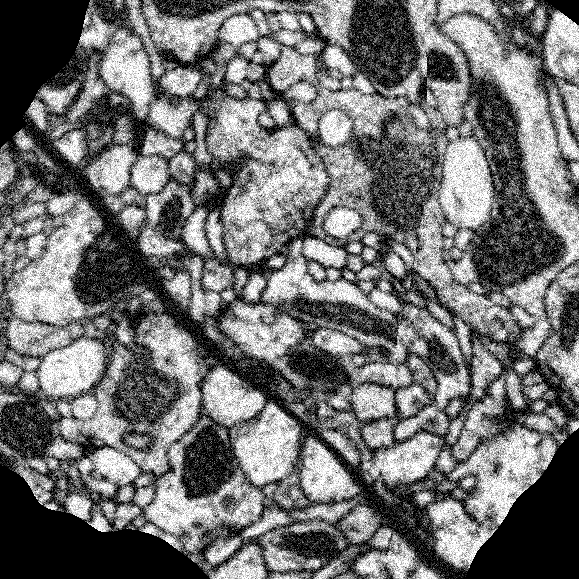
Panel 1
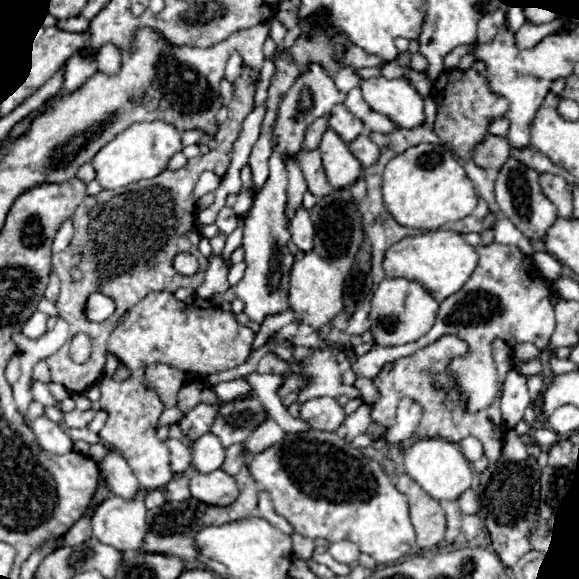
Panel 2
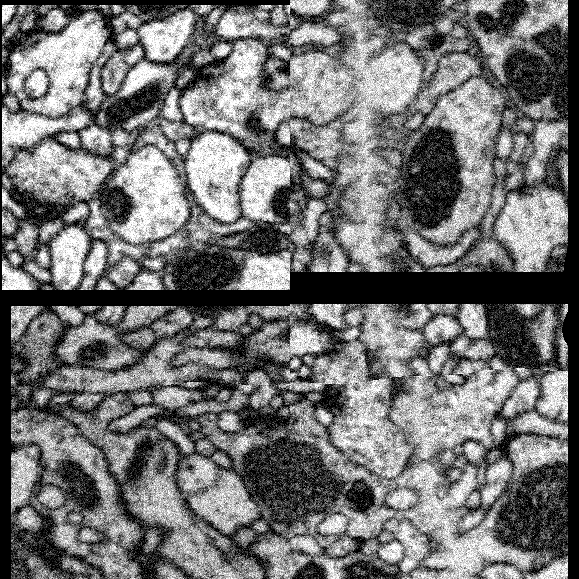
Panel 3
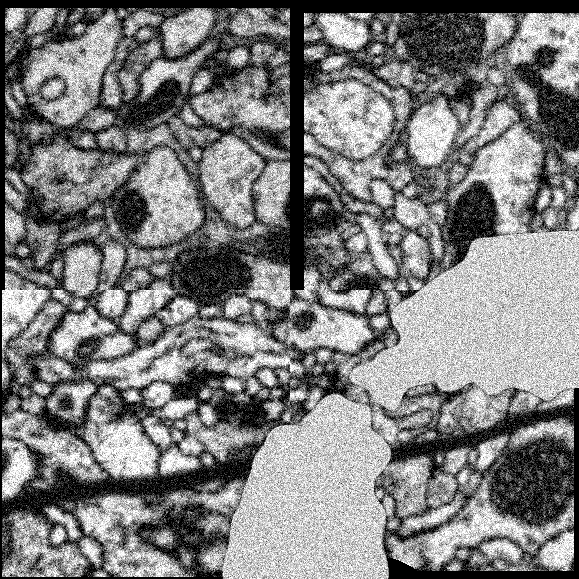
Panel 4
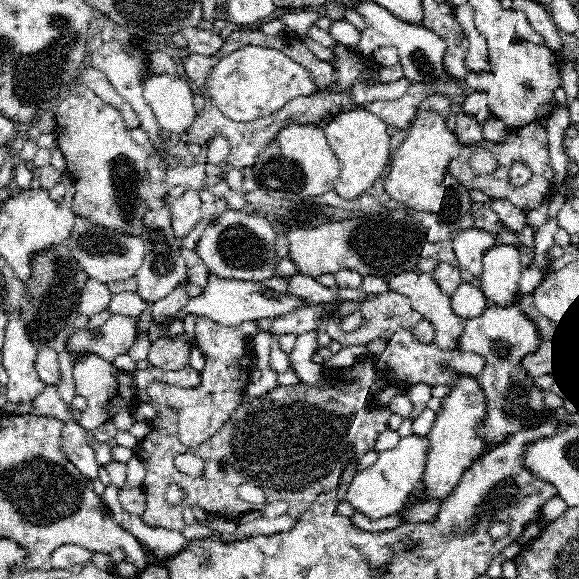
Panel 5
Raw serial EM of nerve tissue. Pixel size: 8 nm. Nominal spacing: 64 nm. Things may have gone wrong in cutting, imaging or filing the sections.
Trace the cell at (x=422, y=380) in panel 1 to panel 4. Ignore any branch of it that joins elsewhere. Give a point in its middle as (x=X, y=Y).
(x=150, y=331)

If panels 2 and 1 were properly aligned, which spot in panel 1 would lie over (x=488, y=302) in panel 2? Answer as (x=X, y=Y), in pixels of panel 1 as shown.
(x=210, y=476)

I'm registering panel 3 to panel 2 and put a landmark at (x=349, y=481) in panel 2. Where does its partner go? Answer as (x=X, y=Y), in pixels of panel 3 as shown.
(x=435, y=156)

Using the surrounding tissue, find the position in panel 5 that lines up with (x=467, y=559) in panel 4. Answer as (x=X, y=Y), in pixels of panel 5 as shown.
(x=108, y=564)

